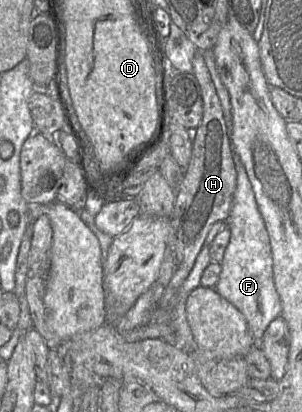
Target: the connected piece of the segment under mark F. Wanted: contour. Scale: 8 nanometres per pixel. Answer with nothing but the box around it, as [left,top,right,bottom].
[215,152,282,343]

